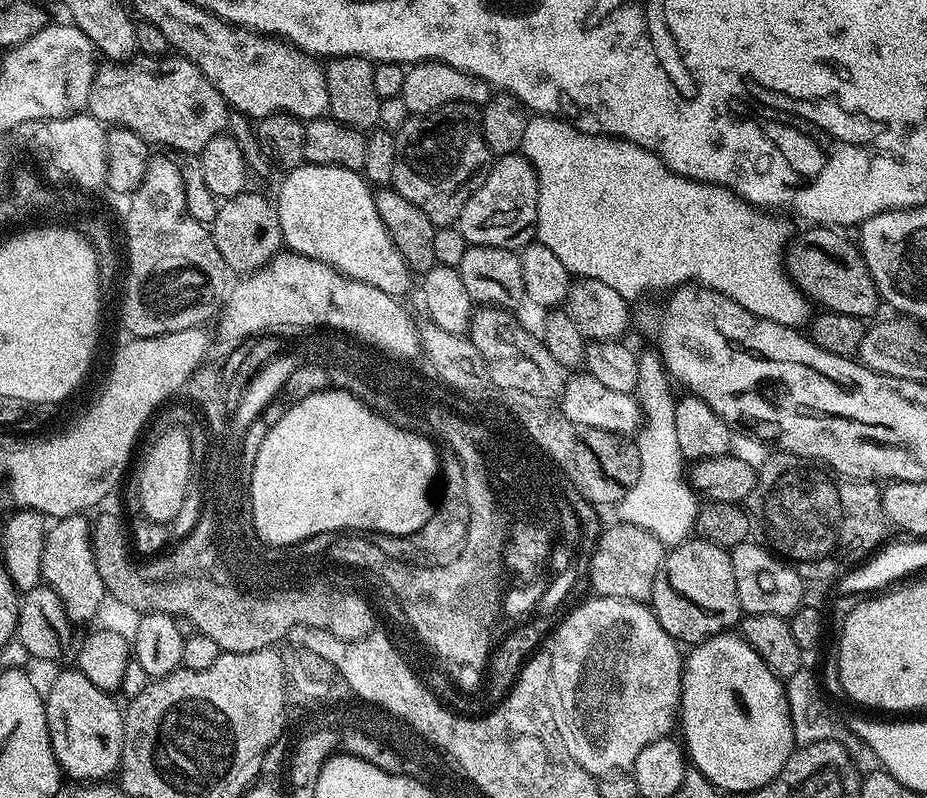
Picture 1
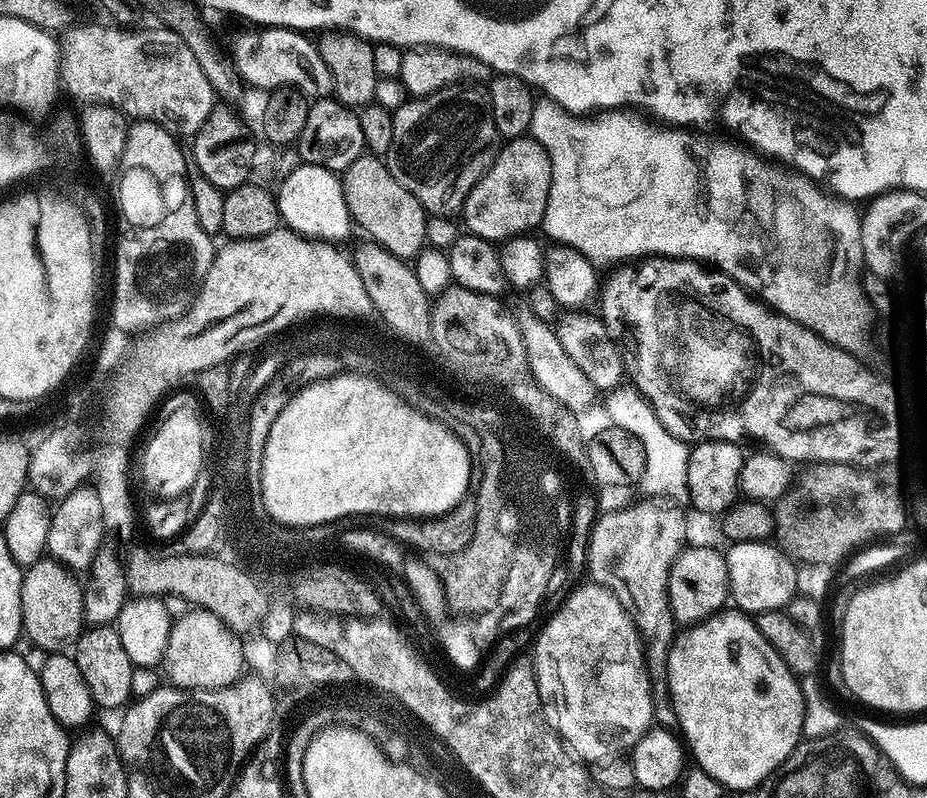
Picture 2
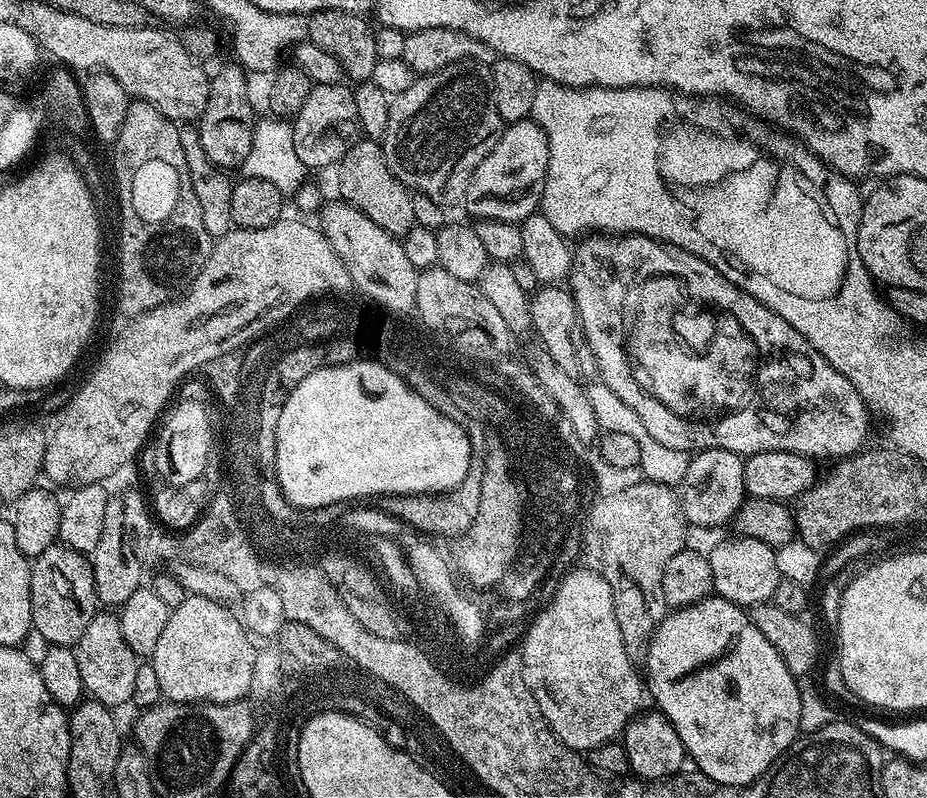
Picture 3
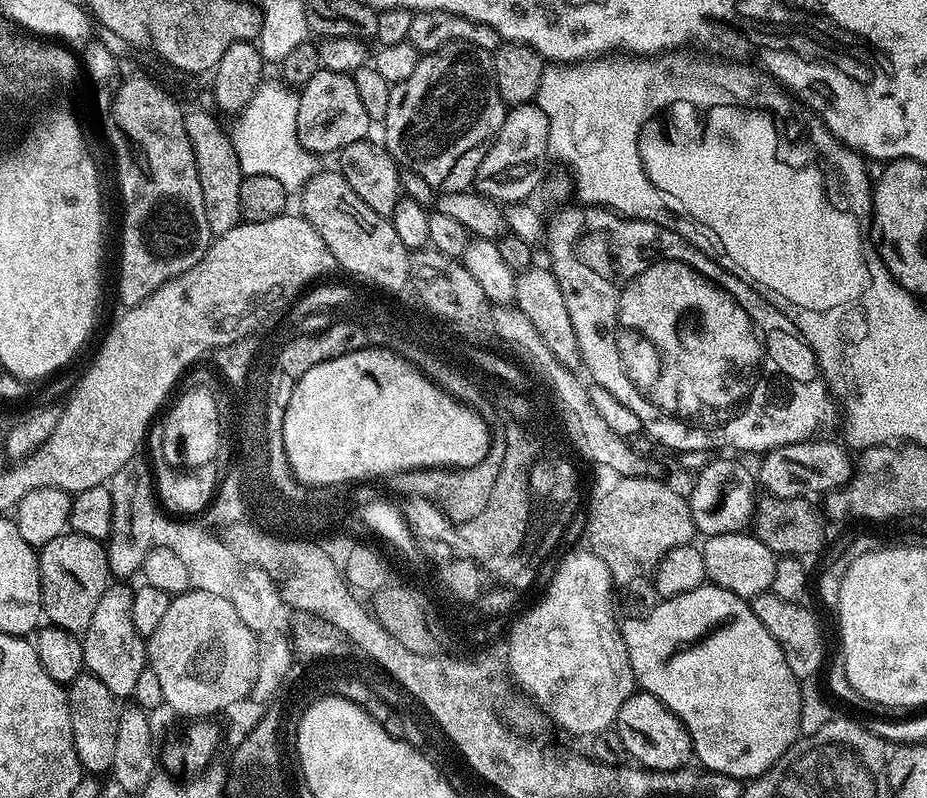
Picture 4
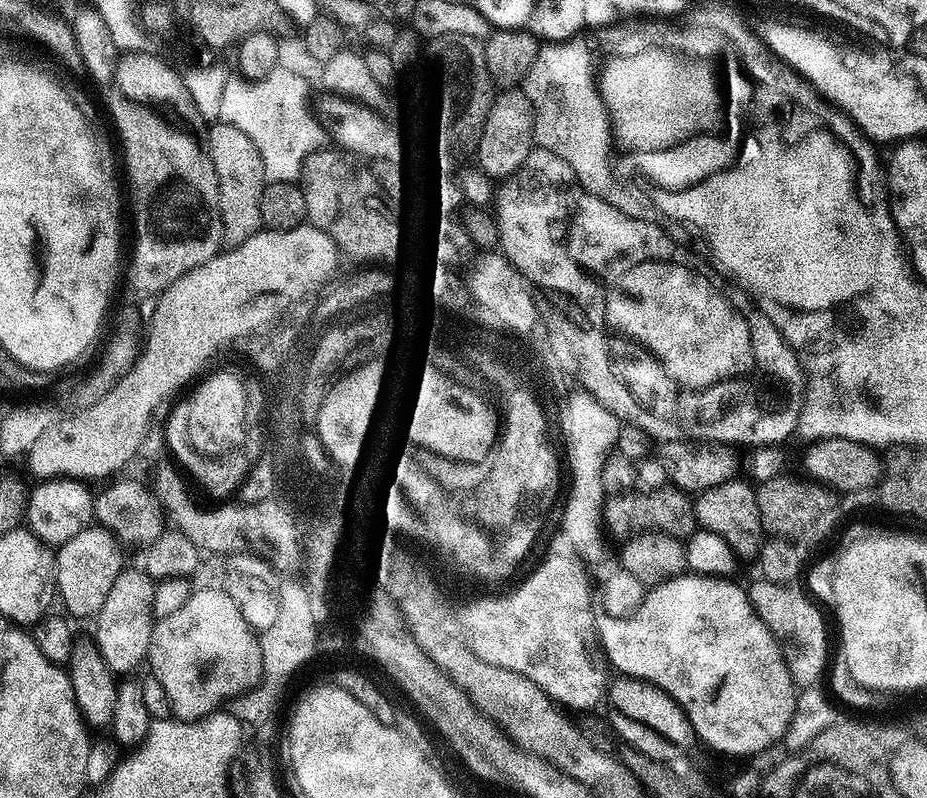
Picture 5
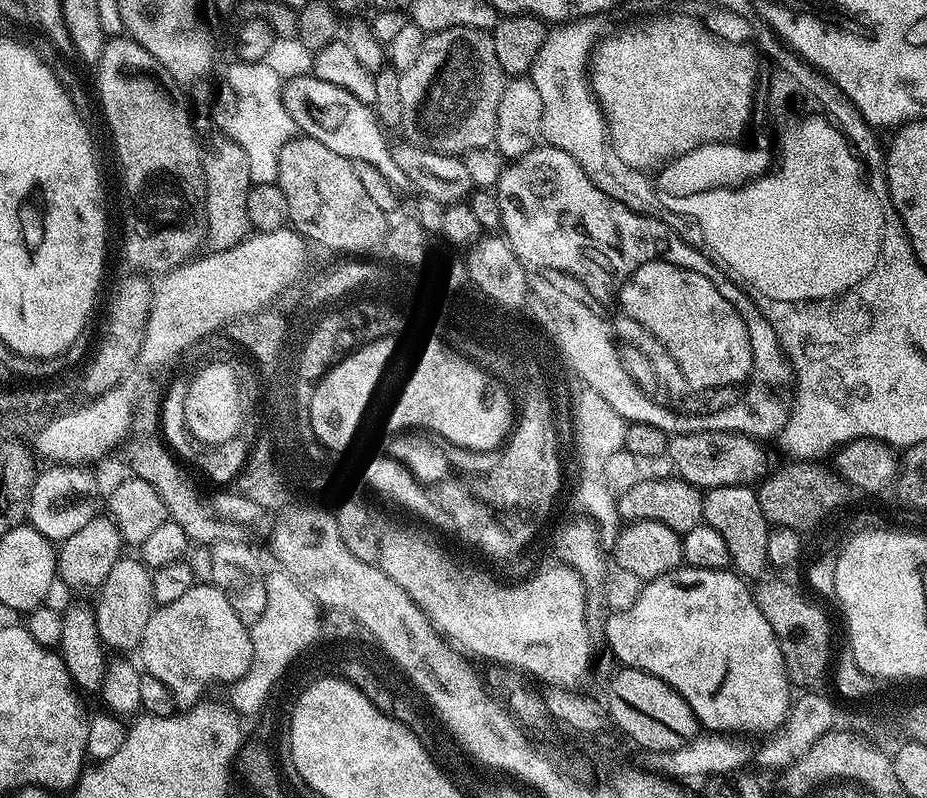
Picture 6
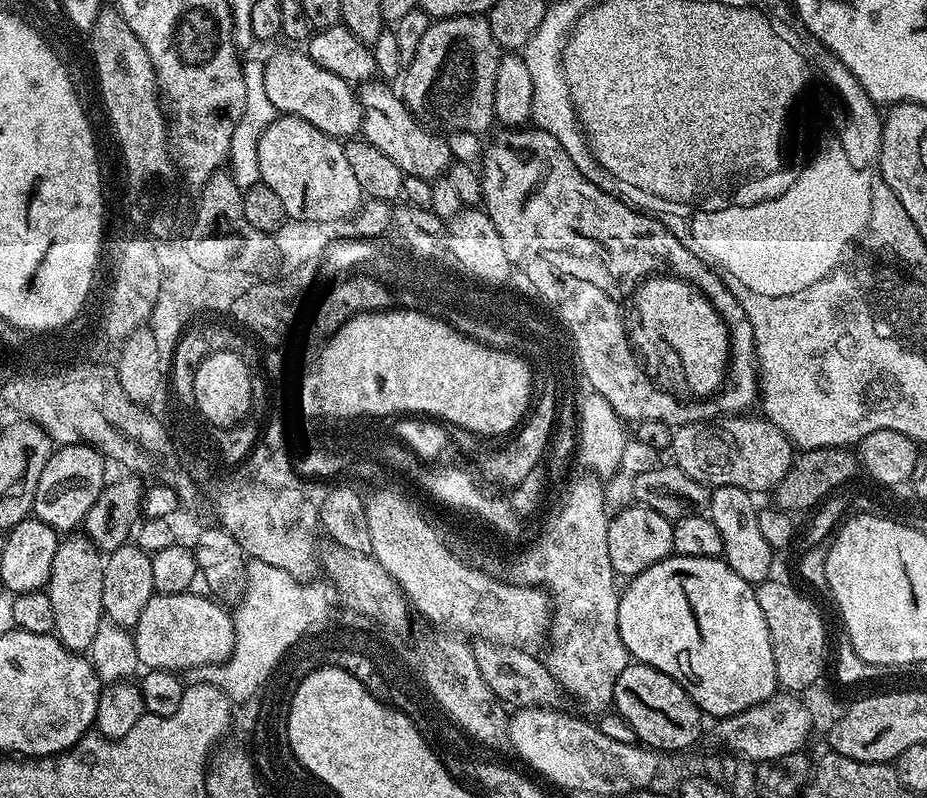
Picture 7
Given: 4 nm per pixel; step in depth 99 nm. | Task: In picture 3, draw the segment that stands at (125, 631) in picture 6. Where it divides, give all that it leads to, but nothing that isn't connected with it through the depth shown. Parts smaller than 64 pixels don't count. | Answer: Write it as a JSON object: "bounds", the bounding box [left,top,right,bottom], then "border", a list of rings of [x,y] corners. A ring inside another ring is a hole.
{"bounds":[74,611,142,710],"border":[[[97,611],[90,626],[86,626],[86,634],[82,634],[80,641],[74,646],[74,651],[78,658],[78,670],[82,673],[85,693],[91,699],[99,700],[113,710],[119,710],[124,703],[128,704],[132,700],[142,660],[122,636],[120,618],[115,611]]]}

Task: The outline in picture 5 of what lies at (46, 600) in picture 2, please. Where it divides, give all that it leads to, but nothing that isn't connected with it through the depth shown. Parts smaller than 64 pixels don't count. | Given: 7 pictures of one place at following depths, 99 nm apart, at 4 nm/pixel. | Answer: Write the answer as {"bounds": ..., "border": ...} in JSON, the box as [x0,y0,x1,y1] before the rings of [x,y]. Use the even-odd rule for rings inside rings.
{"bounds":[55,526,126,618],"border":[[[99,526],[82,529],[78,534],[74,534],[74,538],[70,538],[55,549],[56,594],[59,603],[64,603],[63,611],[69,617],[92,618],[102,610],[102,602],[106,602],[106,594],[110,594],[110,586],[114,586],[114,578],[118,578],[118,574],[126,564],[120,551],[122,551],[120,541]]]}

